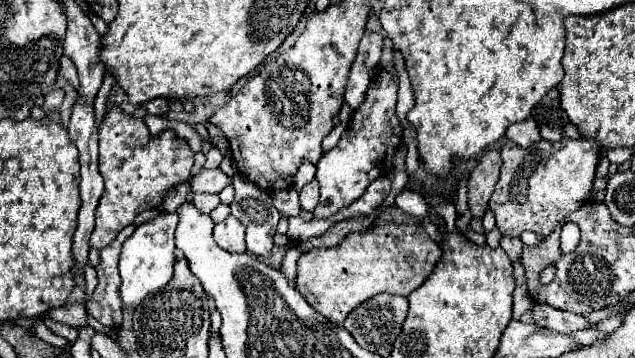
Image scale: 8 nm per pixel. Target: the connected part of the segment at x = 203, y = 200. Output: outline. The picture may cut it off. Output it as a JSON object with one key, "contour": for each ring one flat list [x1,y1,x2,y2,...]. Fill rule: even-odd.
{"contour":[[195,193,195,195,191,197,191,201,193,201,193,205,195,205,201,213,211,213,211,211,221,203,219,195,207,195,207,193]]}

